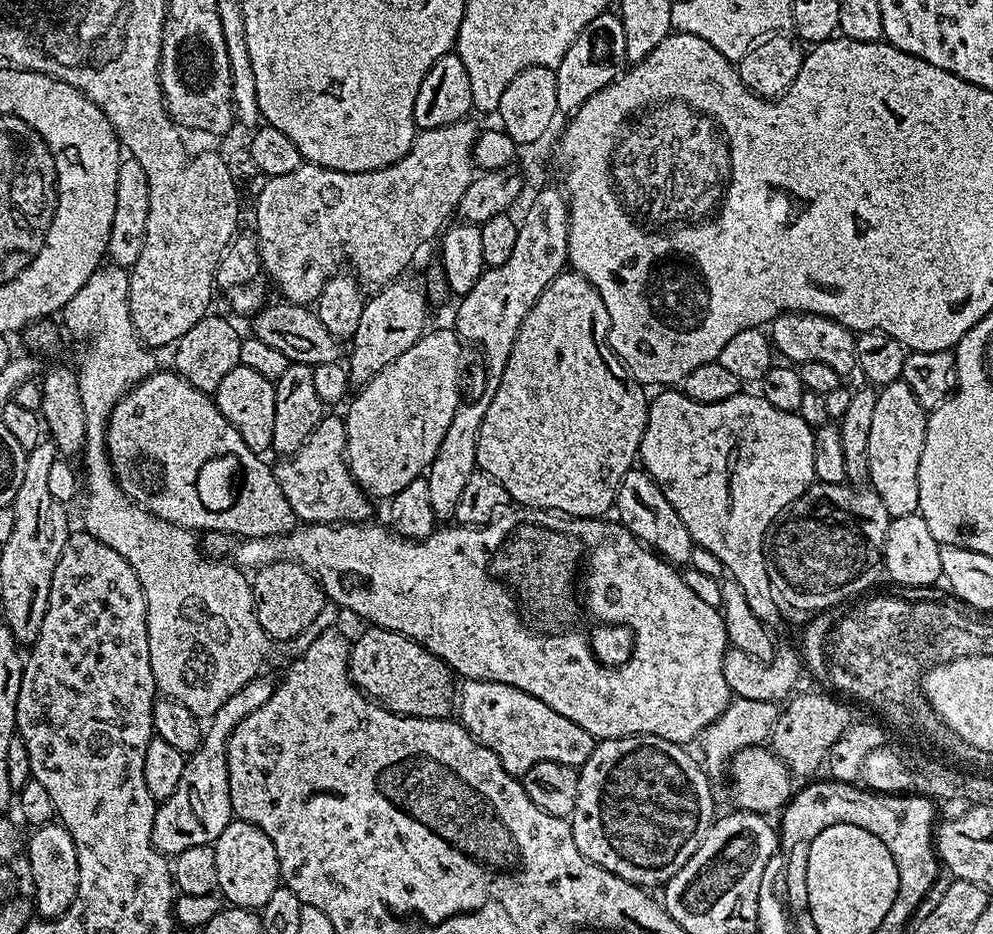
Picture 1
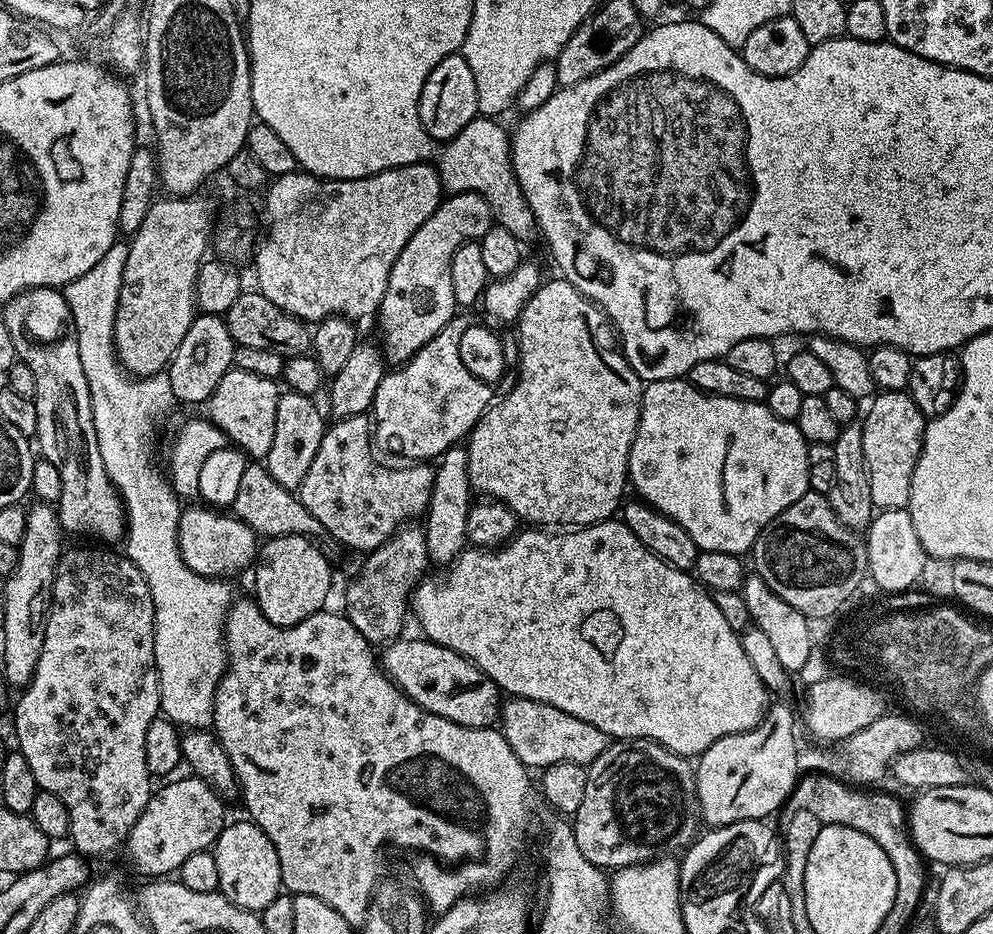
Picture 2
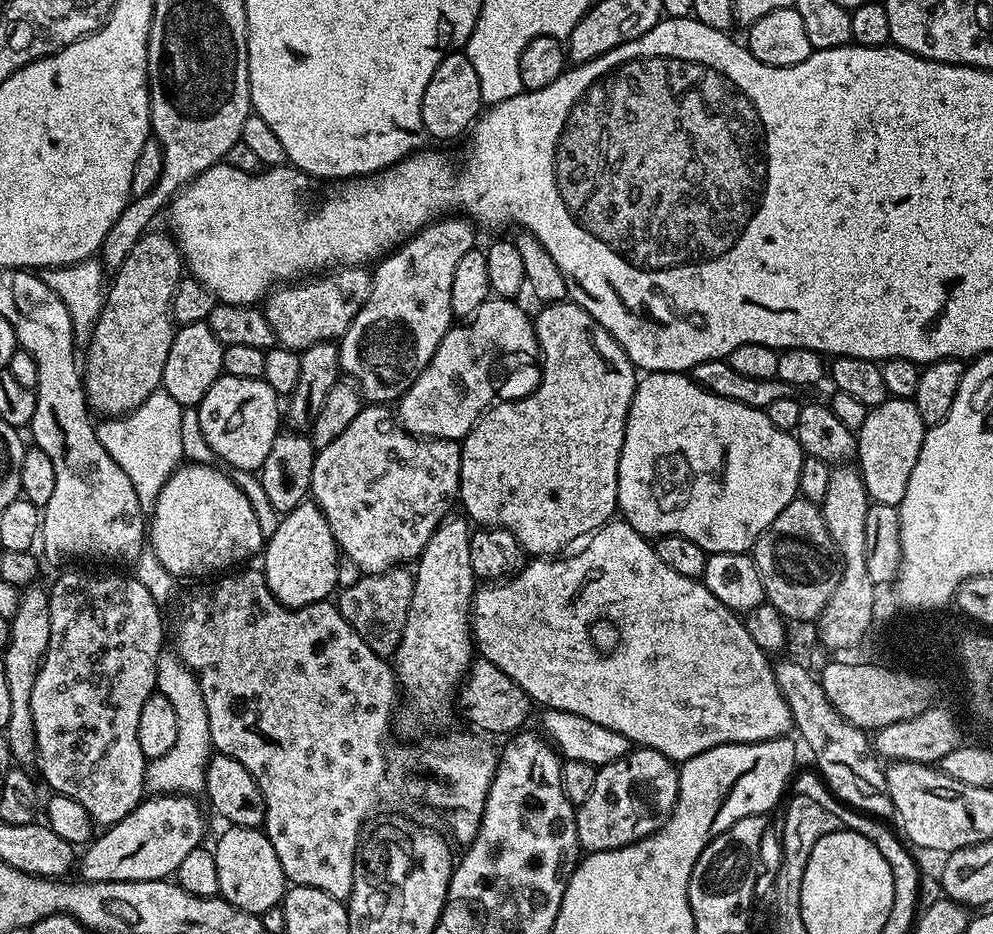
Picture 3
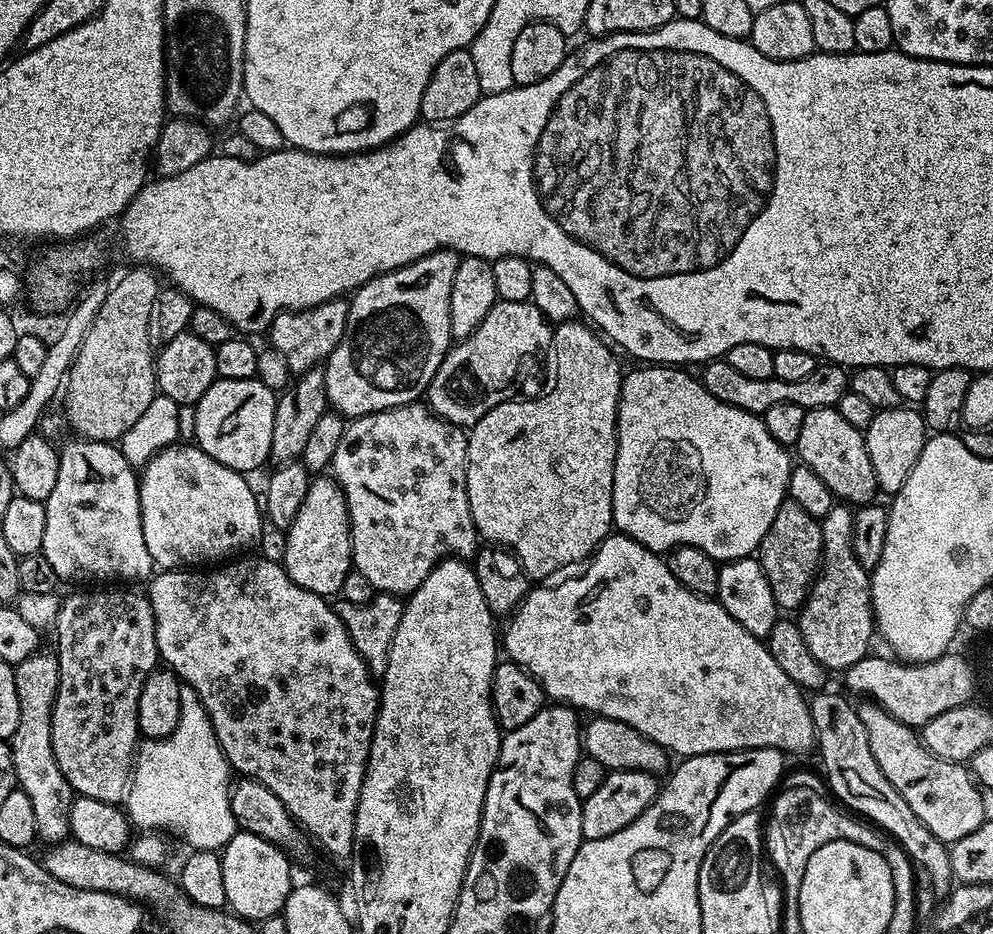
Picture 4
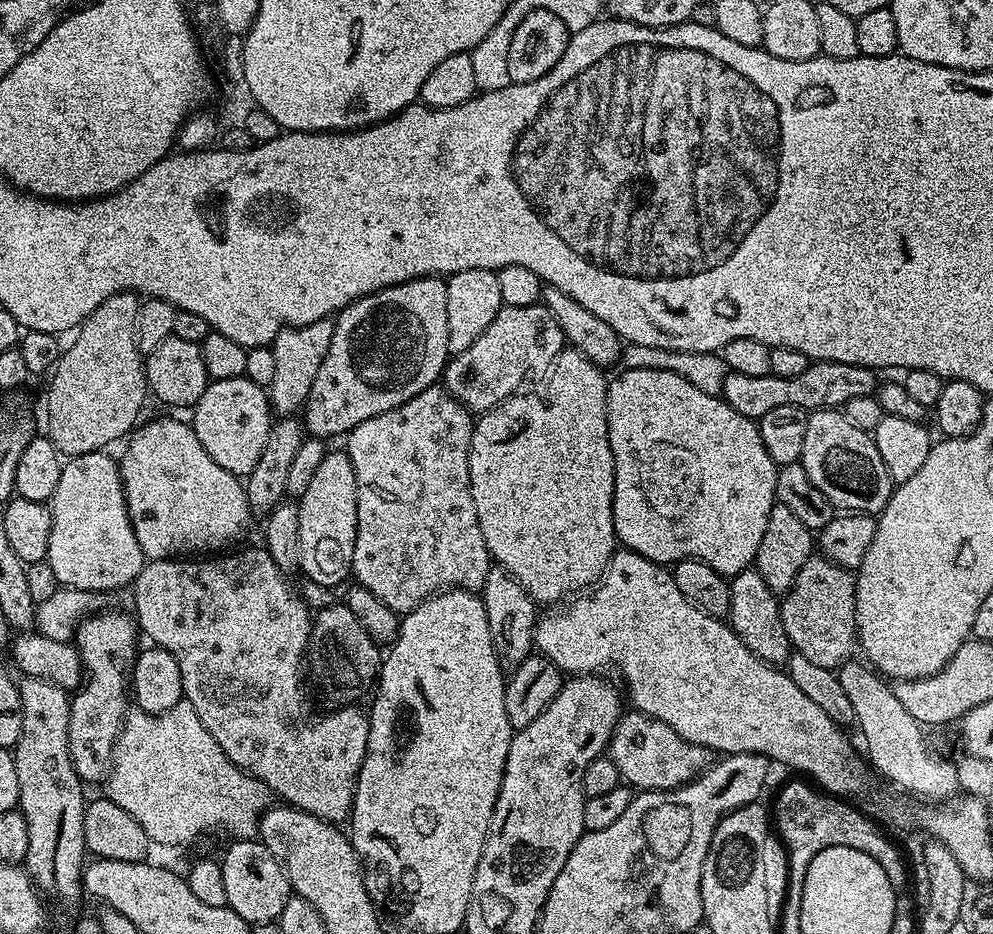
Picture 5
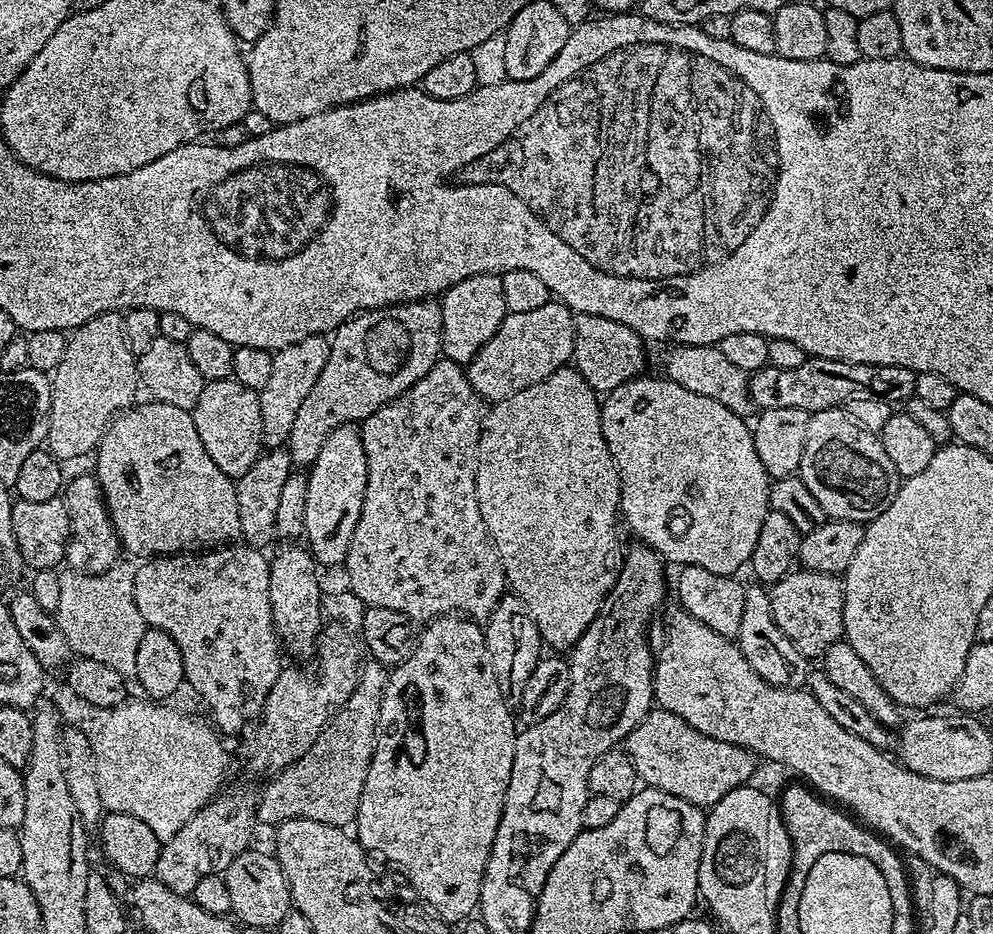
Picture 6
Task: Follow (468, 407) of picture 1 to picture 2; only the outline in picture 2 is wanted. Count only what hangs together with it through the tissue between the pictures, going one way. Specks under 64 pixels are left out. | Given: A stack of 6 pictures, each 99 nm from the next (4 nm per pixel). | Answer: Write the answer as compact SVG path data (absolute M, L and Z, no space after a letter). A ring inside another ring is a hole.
M464 446L448 448L435 461L434 486L430 494L428 510L422 520L428 559L433 565L447 566L464 551L468 544L466 534L466 514L470 514L474 503L474 493L468 469L468 449Z

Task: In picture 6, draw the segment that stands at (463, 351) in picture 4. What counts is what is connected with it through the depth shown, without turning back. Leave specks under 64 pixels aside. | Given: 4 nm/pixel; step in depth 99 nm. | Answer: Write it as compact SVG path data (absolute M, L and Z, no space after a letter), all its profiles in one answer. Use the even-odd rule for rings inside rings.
M549 302L527 314L509 312L494 338L467 364L468 381L485 401L505 400L510 394L526 390L550 378L554 370L565 367L572 360L575 348L576 316L566 303Z

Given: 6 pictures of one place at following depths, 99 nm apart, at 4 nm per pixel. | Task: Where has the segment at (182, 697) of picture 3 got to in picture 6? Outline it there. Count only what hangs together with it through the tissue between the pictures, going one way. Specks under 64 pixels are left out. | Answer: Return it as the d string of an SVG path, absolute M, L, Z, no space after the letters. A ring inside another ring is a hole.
M368 662L361 667L358 686L354 686L354 694L350 694L350 698L346 698L346 706L342 706L342 710L338 710L336 717L324 727L324 733L320 735L318 742L314 742L314 746L310 746L310 750L306 750L306 754L302 758L295 760L290 768L275 773L275 775L265 783L269 784L265 786L264 793L259 793L258 803L256 805L256 820L259 821L259 823L262 822L269 824L269 826L275 826L283 822L283 820L292 820L297 816L298 818L310 818L314 822L326 822L335 828L347 829L349 825L355 821L358 802L362 798L362 786L366 786L366 770L370 770L370 762L374 758L374 750L376 749L376 719L380 713L380 703L382 702L382 694L384 693L384 687L387 681L388 672L383 665ZM148 698L139 699L125 699L124 703L118 704L115 708L111 709L105 715L108 717L105 718L104 725L100 728L100 733L94 736L98 791L108 812L129 812L130 814L134 814L134 818L142 818L142 822L146 822L146 826L150 826L150 830L154 830L154 834L163 842L174 838L174 834L178 834L178 830L182 830L182 826L186 826L186 822L190 822L190 818L195 812L206 807L211 802L212 797L217 795L225 787L226 781L224 781L224 775L228 772L228 756L224 753L223 742L219 740L221 737L207 723L204 725L202 721L195 720L194 717L187 716L186 713L179 712L176 708L167 708L169 706L167 703L153 702Z

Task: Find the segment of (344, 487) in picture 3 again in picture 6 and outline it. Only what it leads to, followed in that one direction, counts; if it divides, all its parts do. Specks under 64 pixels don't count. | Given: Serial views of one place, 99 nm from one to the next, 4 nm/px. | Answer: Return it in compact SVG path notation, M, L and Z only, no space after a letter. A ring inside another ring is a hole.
M439 359L410 390L406 390L396 400L382 406L374 414L359 425L362 446L366 450L366 498L362 502L362 514L358 518L358 526L354 526L354 538L350 538L348 547L347 587L367 607L386 607L389 610L400 611L412 622L431 622L438 614L455 610L477 622L487 621L497 602L506 594L504 568L500 564L500 556L496 553L496 546L492 543L490 534L486 530L486 522L482 518L482 510L478 510L478 494L476 493L476 451L482 434L482 422L486 411L485 401L470 386L468 373L461 365L452 360Z

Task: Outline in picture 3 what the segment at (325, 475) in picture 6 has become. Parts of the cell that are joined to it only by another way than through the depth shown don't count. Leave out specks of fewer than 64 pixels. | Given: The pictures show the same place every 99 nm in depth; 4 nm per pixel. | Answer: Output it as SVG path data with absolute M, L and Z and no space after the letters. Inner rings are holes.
M305 502L293 512L279 517L280 525L271 529L262 549L262 571L274 598L288 608L301 608L328 600L337 591L338 560L341 554L330 530L330 522L315 502Z

